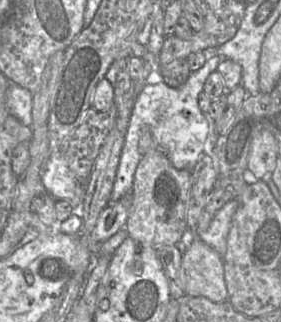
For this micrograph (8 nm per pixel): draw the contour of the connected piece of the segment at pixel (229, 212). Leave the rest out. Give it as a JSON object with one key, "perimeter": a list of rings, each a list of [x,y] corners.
{"perimeter":[[[230,200],[216,212],[207,230],[196,235],[198,239],[217,251],[222,258],[227,250],[229,230],[237,208],[238,200]]]}

